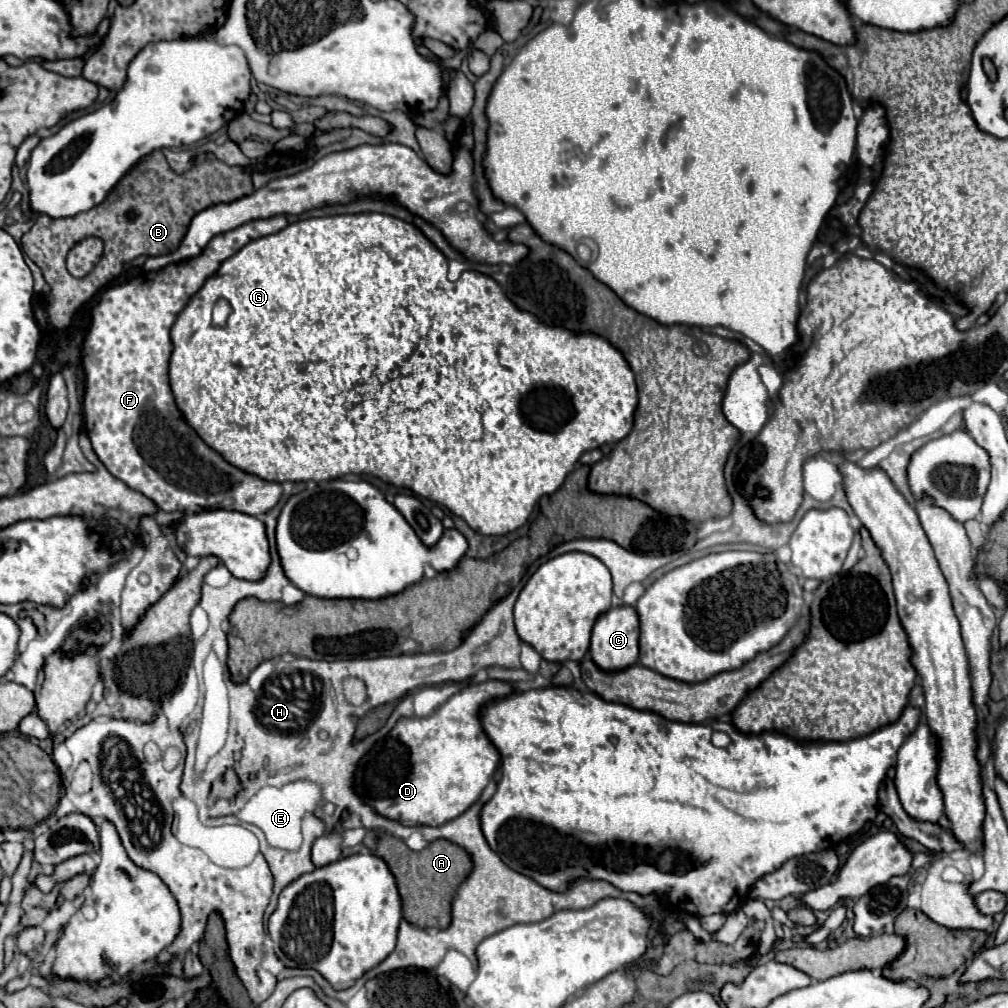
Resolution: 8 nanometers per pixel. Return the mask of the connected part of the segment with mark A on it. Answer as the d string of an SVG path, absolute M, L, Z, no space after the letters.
M367 831L363 845L371 853L381 857L387 863L389 871L393 873L399 887L399 895L403 899L403 915L407 923L417 925L421 929L425 927L445 929L451 923L451 901L455 897L457 887L471 873L471 859L461 847L445 839L437 839L429 843L423 851L415 853L401 839L393 835L385 837L375 831Z

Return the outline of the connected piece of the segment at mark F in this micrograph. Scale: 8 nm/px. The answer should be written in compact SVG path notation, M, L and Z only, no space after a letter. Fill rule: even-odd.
M277 215L271 219L249 221L237 229L227 231L225 235L217 235L209 241L201 255L193 259L185 259L179 263L171 263L159 271L142 274L123 285L107 289L99 303L91 311L91 329L85 339L85 373L87 373L87 389L83 399L83 413L87 435L91 439L93 451L107 467L107 471L123 481L133 491L149 497L161 511L199 511L199 509L217 509L227 497L235 499L235 509L239 513L247 513L253 517L265 515L273 509L281 497L281 485L263 481L257 475L249 475L233 465L229 465L217 451L207 447L201 437L183 421L179 409L175 407L175 399L169 389L167 365L171 355L171 339L169 329L175 323L179 311L185 307L191 295L195 295L207 277L211 277L219 265L235 255L243 245L253 239L279 233L285 229L287 217Z

